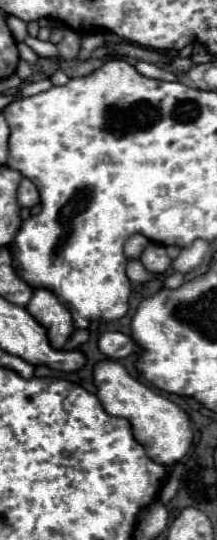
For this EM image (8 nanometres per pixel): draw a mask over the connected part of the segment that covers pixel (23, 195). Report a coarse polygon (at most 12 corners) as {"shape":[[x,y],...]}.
{"shape":[[22,178],[18,204],[32,208],[40,202],[34,182]]}

